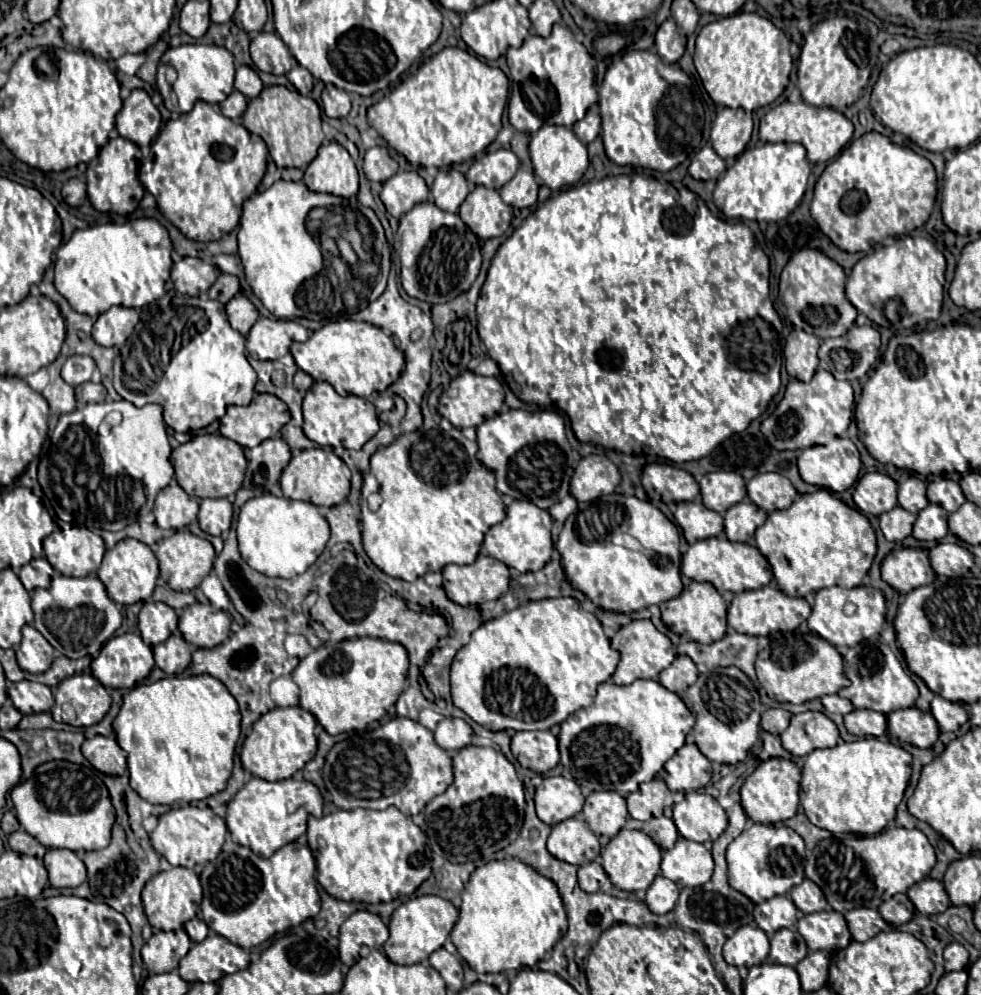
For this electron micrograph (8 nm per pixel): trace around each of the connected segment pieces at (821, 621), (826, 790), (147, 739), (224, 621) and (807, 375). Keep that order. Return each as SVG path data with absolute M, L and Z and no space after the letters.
M857 586L857 588L821 588L815 594L813 612L809 616L809 630L825 638L833 646L855 646L865 638L877 636L885 624L885 598L881 590L871 586Z
M869 736L855 742L839 742L833 748L813 750L803 766L799 796L807 818L815 826L833 834L851 832L873 836L895 818L909 778L911 754L901 746Z
M213 676L163 678L153 684L141 684L123 696L123 706L113 720L119 746L127 752L131 788L151 804L173 804L177 800L195 802L225 790L233 770L233 752L239 740L241 714L235 698Z
M211 604L187 606L178 621L183 638L197 648L219 646L231 634L231 618Z
M793 330L787 336L787 344L783 350L787 374L801 382L809 382L819 366L817 350L819 350L819 338L815 334Z

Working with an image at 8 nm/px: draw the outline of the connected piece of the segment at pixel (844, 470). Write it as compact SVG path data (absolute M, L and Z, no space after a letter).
M833 438L825 446L811 446L799 454L799 474L807 484L843 492L859 478L860 453L849 438Z

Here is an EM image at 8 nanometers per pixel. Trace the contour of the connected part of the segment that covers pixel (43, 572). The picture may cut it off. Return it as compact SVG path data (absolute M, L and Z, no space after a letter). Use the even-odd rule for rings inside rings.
M35 558L27 566L21 568L19 578L27 590L33 588L47 588L53 576L53 567L45 558Z

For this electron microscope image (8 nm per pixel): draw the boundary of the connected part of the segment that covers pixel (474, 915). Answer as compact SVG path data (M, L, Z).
M509 846L497 852L496 860L487 862L471 874L461 894L463 904L459 908L459 920L450 933L461 958L479 974L521 970L525 966L531 968L537 962L541 962L545 954L555 946L555 942L567 932L567 916L555 884L549 878L535 872L531 866L515 860L515 856L509 856L507 848Z

